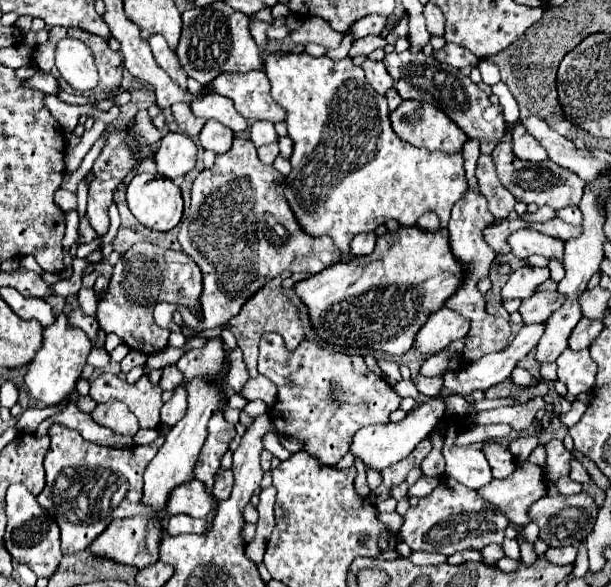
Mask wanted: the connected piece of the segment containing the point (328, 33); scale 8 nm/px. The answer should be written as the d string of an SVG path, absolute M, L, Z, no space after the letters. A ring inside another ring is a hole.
M309 17L305 23L291 33L291 41L297 45L317 43L325 49L337 49L343 39L343 33L337 33L325 19L321 17Z

